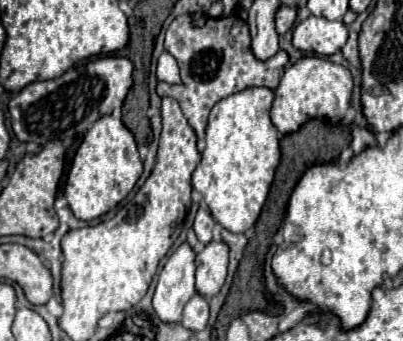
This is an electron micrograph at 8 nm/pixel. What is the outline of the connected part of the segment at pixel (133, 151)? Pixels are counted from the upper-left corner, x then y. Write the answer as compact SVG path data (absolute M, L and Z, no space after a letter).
M103 115L89 127L73 157L65 183L65 199L69 201L69 209L77 219L93 221L113 209L121 199L125 199L141 173L143 161L139 159L137 143L131 131L119 119Z

